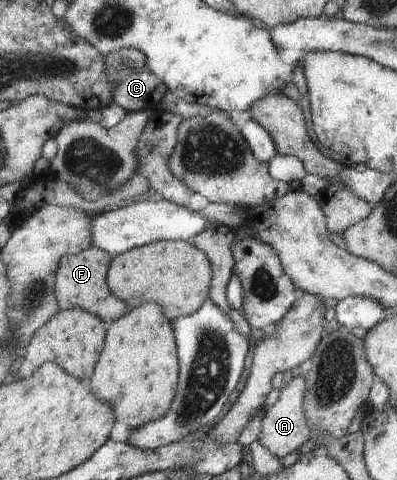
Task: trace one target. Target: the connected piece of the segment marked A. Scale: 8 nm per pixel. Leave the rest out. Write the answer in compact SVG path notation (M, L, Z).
M295 374L293 381L281 389L282 393L279 400L269 408L262 420L258 441L275 458L279 459L290 453L297 452L312 440L313 432L310 430L303 407L307 389L305 379Z

